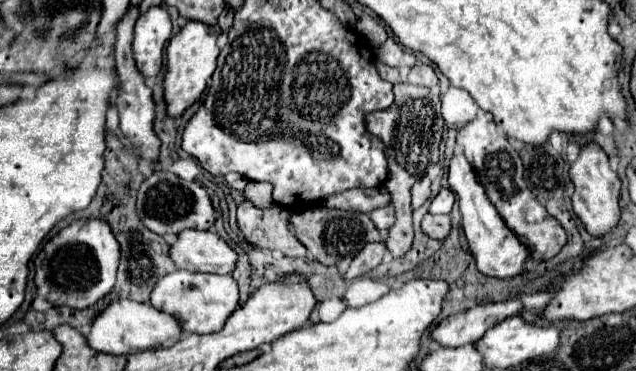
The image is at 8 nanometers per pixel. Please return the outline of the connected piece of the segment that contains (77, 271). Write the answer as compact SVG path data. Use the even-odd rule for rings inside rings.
M87 218L77 220L71 226L55 234L35 258L35 284L37 294L49 300L53 306L89 308L103 298L115 284L119 266L119 242L111 234L105 220Z

